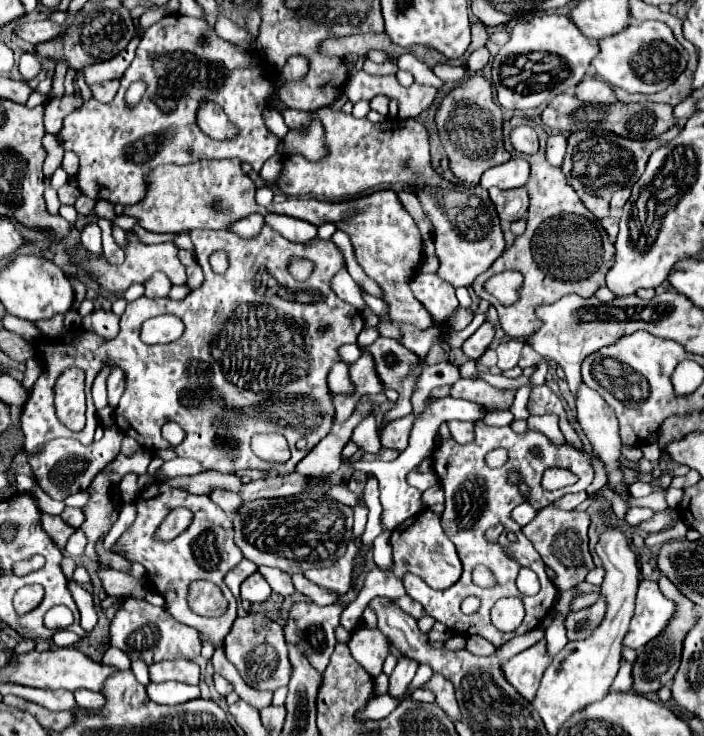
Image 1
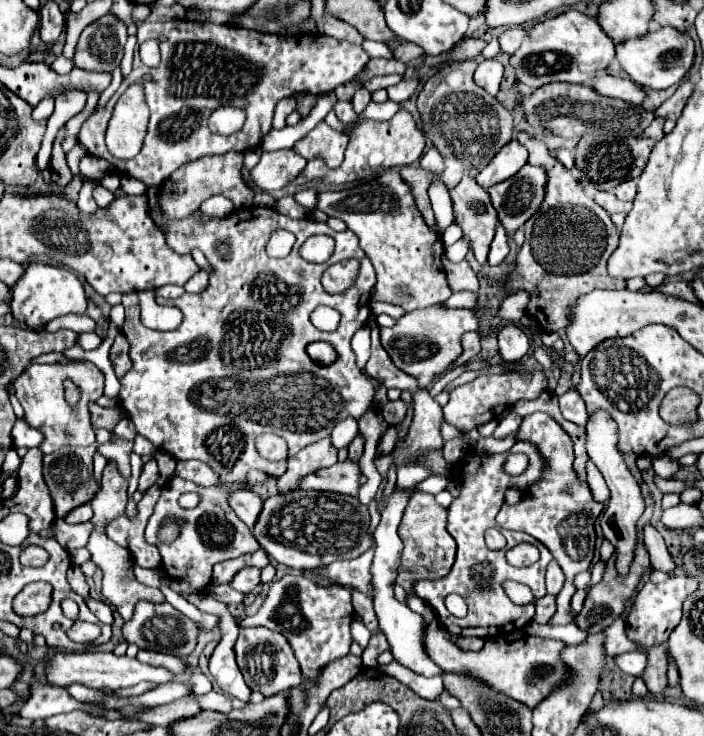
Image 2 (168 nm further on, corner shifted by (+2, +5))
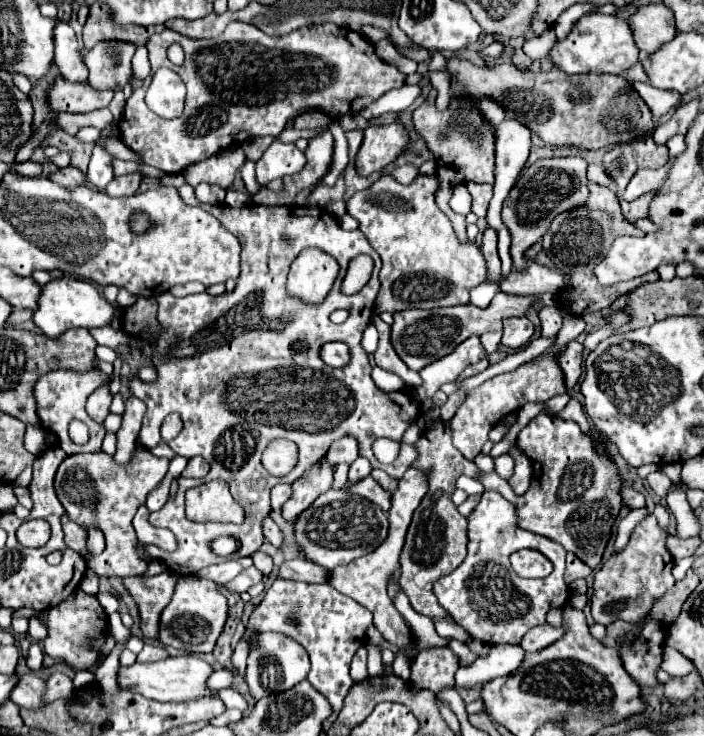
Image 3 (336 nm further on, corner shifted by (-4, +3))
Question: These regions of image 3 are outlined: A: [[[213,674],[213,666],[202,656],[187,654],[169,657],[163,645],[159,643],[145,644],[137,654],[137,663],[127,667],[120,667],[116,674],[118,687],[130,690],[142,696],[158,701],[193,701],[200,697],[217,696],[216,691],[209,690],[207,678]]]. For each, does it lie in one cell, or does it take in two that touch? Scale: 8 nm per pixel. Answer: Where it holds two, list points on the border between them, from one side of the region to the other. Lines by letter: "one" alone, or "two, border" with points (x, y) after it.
A: two, border (169, 657), (152, 662), (137, 663)

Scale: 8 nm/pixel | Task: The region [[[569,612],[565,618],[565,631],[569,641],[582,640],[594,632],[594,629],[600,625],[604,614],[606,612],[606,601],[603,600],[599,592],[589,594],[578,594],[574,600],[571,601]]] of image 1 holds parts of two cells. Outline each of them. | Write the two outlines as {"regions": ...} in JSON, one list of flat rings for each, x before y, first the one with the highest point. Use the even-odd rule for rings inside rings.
{"regions":[[[599,592,596,593,589,593,589,594,578,594,574,600,571,601,569,609,571,612,580,611,582,609,586,609,590,607,591,605,594,605,596,601,599,601,599,598,601,595]],[[602,596,599,601,586,609,569,612,565,618,565,631,569,641,582,640,594,632,600,625,606,612,606,601]]]}

